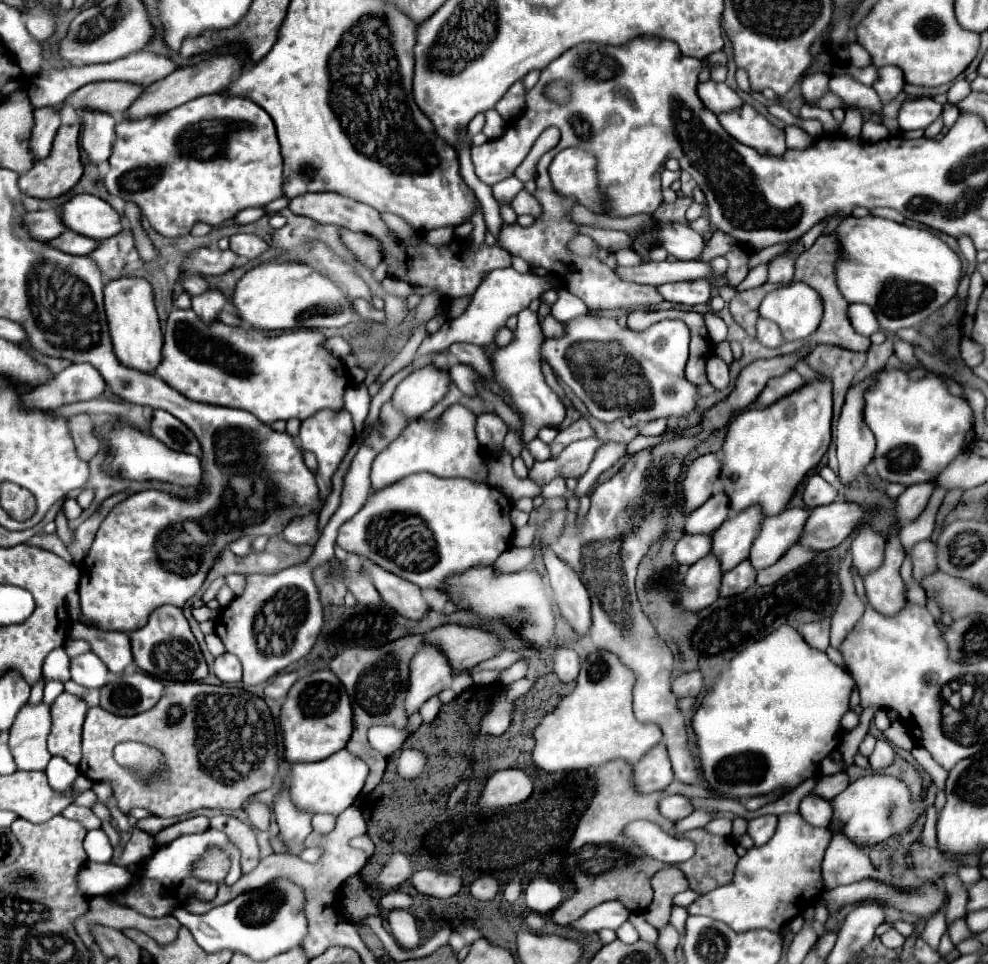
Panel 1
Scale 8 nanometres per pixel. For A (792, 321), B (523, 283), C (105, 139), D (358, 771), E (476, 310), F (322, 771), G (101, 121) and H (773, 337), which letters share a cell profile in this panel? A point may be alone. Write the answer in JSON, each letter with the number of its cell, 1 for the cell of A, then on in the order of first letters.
{"A":1,"B":2,"C":3,"D":4,"E":2,"F":4,"G":3,"H":5}

